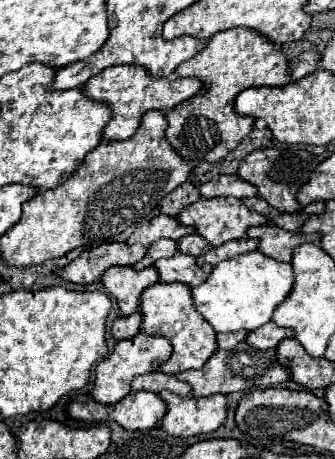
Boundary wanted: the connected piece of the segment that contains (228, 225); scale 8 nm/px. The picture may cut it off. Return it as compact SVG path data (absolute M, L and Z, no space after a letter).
M200 198L196 200L194 204L188 204L186 208L182 208L182 212L176 216L176 220L180 224L186 224L186 226L194 226L196 232L206 238L212 246L220 246L232 238L244 238L246 236L246 230L250 226L260 226L260 224L266 224L266 218L262 214L256 214L252 210L248 210L242 200L238 198Z

